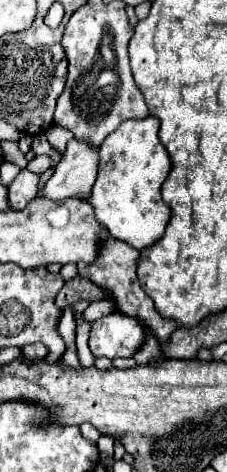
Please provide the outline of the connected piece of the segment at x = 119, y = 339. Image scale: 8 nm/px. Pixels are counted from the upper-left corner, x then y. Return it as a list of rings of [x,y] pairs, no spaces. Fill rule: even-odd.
[[[119,311],[93,323],[89,349],[95,357],[133,357],[145,343],[145,325]]]

